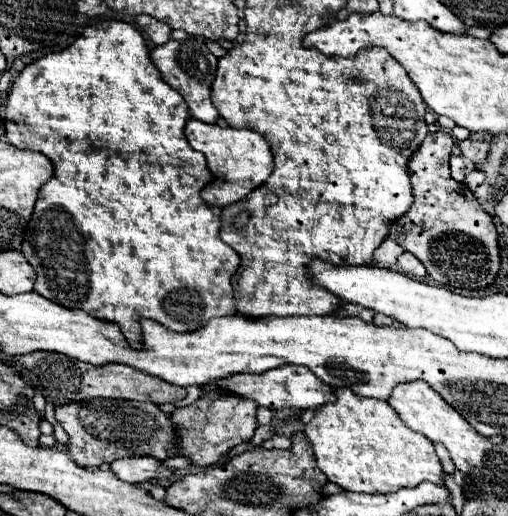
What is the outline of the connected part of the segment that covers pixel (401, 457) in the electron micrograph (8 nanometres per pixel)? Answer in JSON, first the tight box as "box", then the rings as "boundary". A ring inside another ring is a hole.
{"box":[305,388,443,494],"boundary":[[[335,388],[333,394],[337,400],[319,406],[313,420],[305,426],[317,466],[329,482],[351,492],[369,494],[397,492],[405,486],[413,488],[425,480],[443,484],[443,468],[433,450],[433,442],[407,428],[387,402],[361,398],[349,388]]]}

